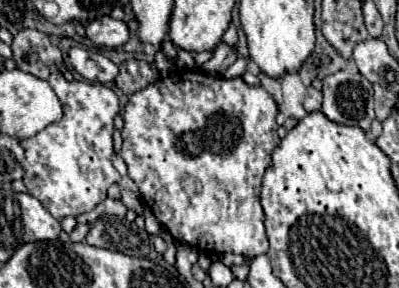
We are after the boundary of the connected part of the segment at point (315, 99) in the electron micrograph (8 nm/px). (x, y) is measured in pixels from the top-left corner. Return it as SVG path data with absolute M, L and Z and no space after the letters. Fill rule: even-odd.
M309 86L309 88L307 88L305 110L307 110L307 112L315 112L315 110L321 110L321 92L319 92L319 90L315 90L313 86Z

